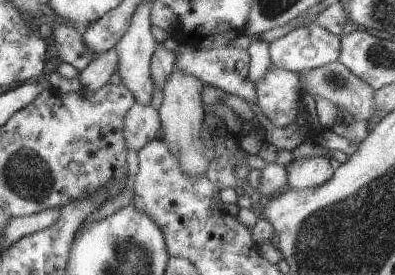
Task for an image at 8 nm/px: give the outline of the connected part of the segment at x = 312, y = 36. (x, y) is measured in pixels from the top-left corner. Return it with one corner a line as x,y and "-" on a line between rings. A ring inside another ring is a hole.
315,23
291,30
268,48
274,66
298,73
337,62
340,43
340,36

